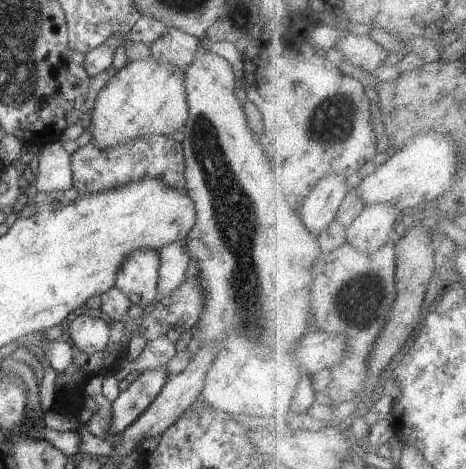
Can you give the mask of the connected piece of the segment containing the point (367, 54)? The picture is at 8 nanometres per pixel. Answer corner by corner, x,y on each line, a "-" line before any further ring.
353,31
347,32
346,37
338,42
337,48
345,54
347,62
371,72
387,65
387,58
392,53
371,34
357,35

